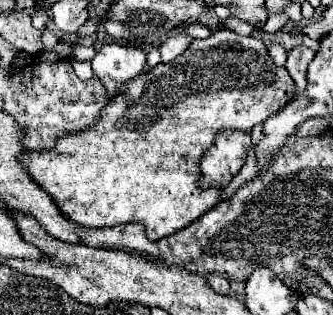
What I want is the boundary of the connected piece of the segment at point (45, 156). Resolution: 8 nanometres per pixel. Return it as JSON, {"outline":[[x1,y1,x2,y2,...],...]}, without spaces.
{"outline":[[215,29,211,33,211,37,207,39,193,39,189,49,179,55,175,61,171,63,159,63,151,69,145,69,141,75,133,77,129,83,125,83,119,91,117,97,113,97,107,107,101,111,101,121,93,127,93,129,87,129,87,131,79,131,79,135,65,135,65,139,59,139,59,143,51,149,51,151,45,151,45,153,27,153,23,155,23,165,27,167,29,175,55,199,55,203,59,205,59,209,69,217,73,219,75,223,81,223,85,227,107,227,107,225,121,225,121,223,131,223,131,221,141,221,147,229,147,237,151,241,157,241,157,239,163,239,183,227,187,227,189,223,193,223,197,217,201,217,203,213,211,211,219,201,221,201,221,193,223,193,223,187,203,187,199,189,199,181,203,179,201,175,201,167,199,167,199,161,203,157,203,153,207,151,207,147,211,147,211,143,215,141,217,133,219,131,225,131,225,129,237,129,237,131,245,131,245,133,251,133,253,125,257,123,265,123,267,117,271,117,273,113,281,111,283,107,289,105,289,101,295,97,295,81,291,79,291,75,287,73,285,67,277,67,265,47,265,41,261,39,255,39,255,37,243,37,243,35,237,35,235,31,231,29]]}

